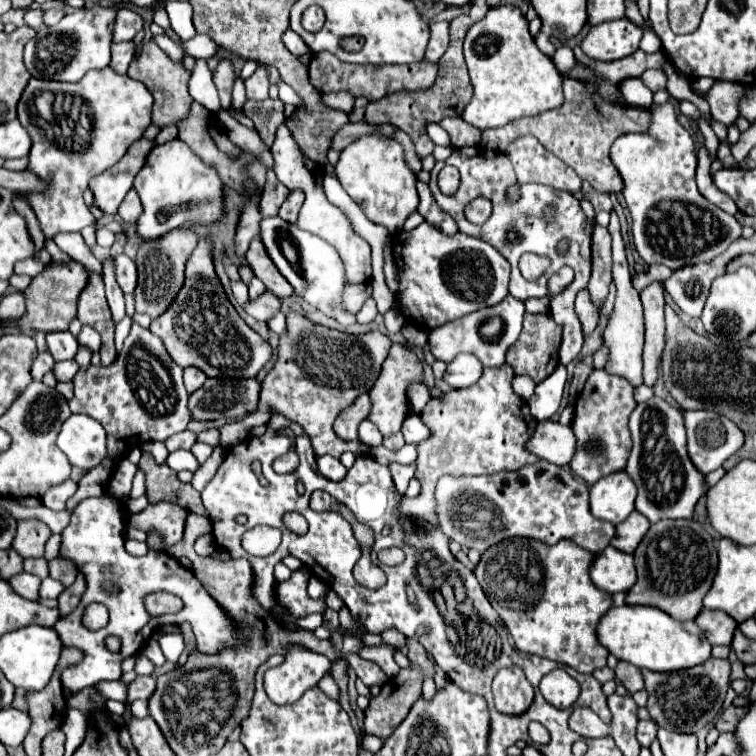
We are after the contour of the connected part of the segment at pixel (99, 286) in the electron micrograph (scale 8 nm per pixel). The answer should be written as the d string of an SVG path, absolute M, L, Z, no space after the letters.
M93 274L89 276L89 284L81 292L79 298L79 312L77 318L81 324L95 328L101 338L101 364L109 366L115 360L115 346L113 346L113 322L111 322L111 312L105 300L105 288L101 276Z

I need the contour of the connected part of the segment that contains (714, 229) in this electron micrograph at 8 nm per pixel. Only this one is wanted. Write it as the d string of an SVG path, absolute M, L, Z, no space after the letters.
M671 102L651 104L651 126L643 134L623 134L611 146L611 162L621 174L623 180L623 196L627 208L633 218L633 238L639 256L651 264L665 264L671 270L711 262L715 256L723 254L733 240L741 238L743 226L735 220L735 216L723 212L715 204L707 202L695 184L695 168L697 168L697 144L693 136L677 122L675 108Z

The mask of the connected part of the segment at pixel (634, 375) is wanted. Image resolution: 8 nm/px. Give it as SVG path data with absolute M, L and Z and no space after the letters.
M611 210L611 222L607 228L609 228L609 234L613 236L613 282L617 286L617 300L615 300L613 316L609 318L609 324L605 328L605 346L609 348L609 362L605 364L605 370L627 378L633 386L639 386L643 384L643 376L641 376L641 370L643 370L641 352L643 352L643 334L645 334L643 306L639 300L639 292L635 292L631 284L631 272L625 258L625 244L619 230L619 216L615 214L615 210Z

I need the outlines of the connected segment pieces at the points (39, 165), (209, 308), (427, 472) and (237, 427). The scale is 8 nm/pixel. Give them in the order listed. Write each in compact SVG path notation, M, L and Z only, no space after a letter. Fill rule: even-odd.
M111 66L103 68L103 70L91 70L83 76L81 82L77 84L65 84L65 82L45 82L45 80L35 80L31 78L31 82L27 84L17 112L19 112L19 120L21 124L27 128L33 146L29 152L29 170L33 170L41 180L45 180L49 184L49 188L45 190L45 194L27 194L39 222L43 228L43 234L47 238L53 238L59 232L81 232L85 226L91 226L95 222L93 214L89 212L87 204L83 202L83 192L87 190L89 178L105 172L105 168L111 168L113 164L117 164L123 154L127 152L127 148L139 140L143 136L143 132L147 130L147 126L151 124L151 106L153 106L153 96L151 92L145 88L145 84L141 84L139 80L129 78L127 74L117 74ZM45 92L69 92L75 94L79 98L83 98L93 116L93 128L91 128L91 138L89 138L89 146L83 148L67 148L61 146L57 140L49 140L47 138L47 130L45 130L45 122L41 120L41 116L37 114L35 108L35 98Z
M199 240L193 250L185 268L185 286L177 294L175 302L165 314L161 314L161 318L151 322L149 328L153 334L159 334L173 362L181 368L195 366L209 378L253 378L271 358L271 346L257 332L253 332L229 304L215 274L211 244L207 240Z
M507 364L501 368L485 368L477 384L453 390L445 394L443 400L429 400L421 418L429 426L431 436L419 442L419 462L415 472L415 478L421 482L421 492L417 498L402 498L401 514L415 514L435 522L435 486L443 474L497 474L501 470L519 470L521 466L539 460L527 450L527 440L535 420L531 418L525 402L511 388L513 376L511 366Z
M287 312L287 332L279 336L279 356L263 380L259 408L251 416L225 424L221 428L221 444L233 446L245 440L249 428L265 426L273 414L281 414L305 430L317 456L331 454L339 458L343 452L353 452L357 458L367 456L371 448L359 448L359 442L345 442L335 436L333 420L359 394L371 390L389 348L391 340L379 330L353 336L313 324L303 314Z

